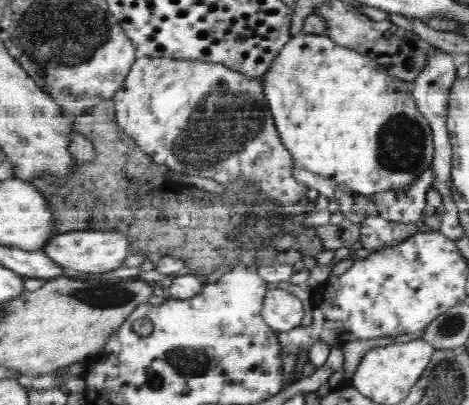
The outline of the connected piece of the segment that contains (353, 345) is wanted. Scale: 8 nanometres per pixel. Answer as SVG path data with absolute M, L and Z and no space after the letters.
M421 329L416 330L416 332L402 334L402 336L385 336L347 342L340 347L344 357L344 370L346 370L346 376L344 376L343 381L351 384L352 374L356 371L356 366L358 365L358 362L360 362L360 358L364 356L364 352L366 352L366 350L370 350L370 348L375 348L376 346L394 344L394 342L409 342L410 340L422 337L423 332L424 329Z

